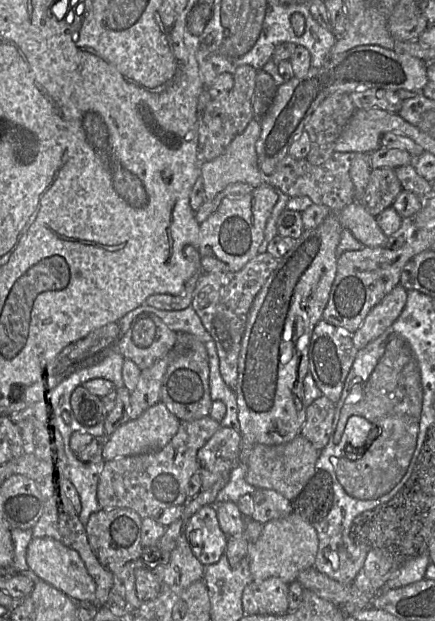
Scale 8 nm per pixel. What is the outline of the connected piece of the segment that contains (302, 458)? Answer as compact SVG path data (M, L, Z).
M301 435L280 445L256 444L248 455L246 481L256 489L273 489L292 502L298 497L308 481L317 471L315 465L320 456L320 451L321 450L316 449L309 440Z

